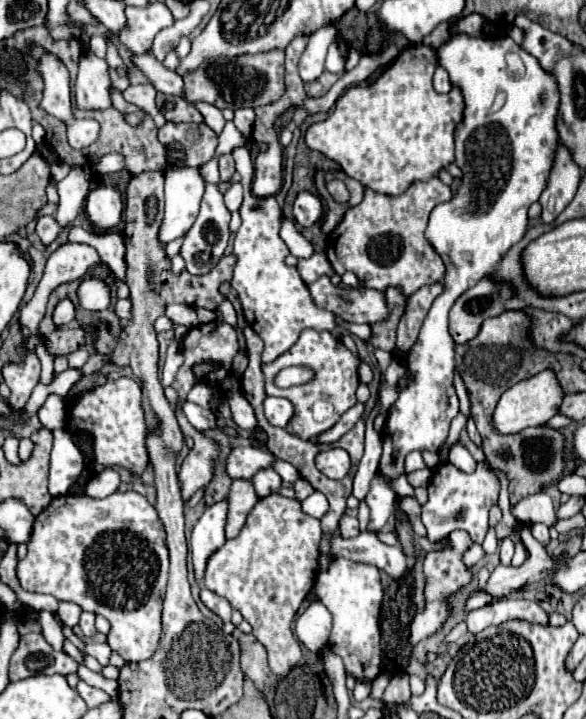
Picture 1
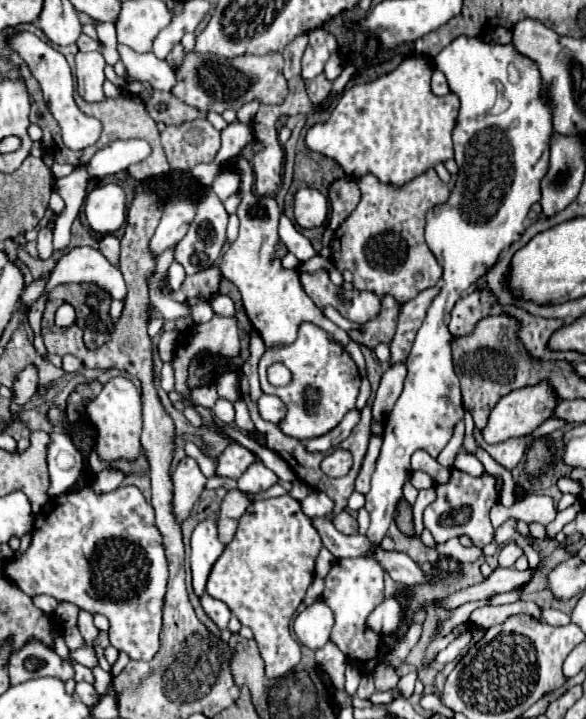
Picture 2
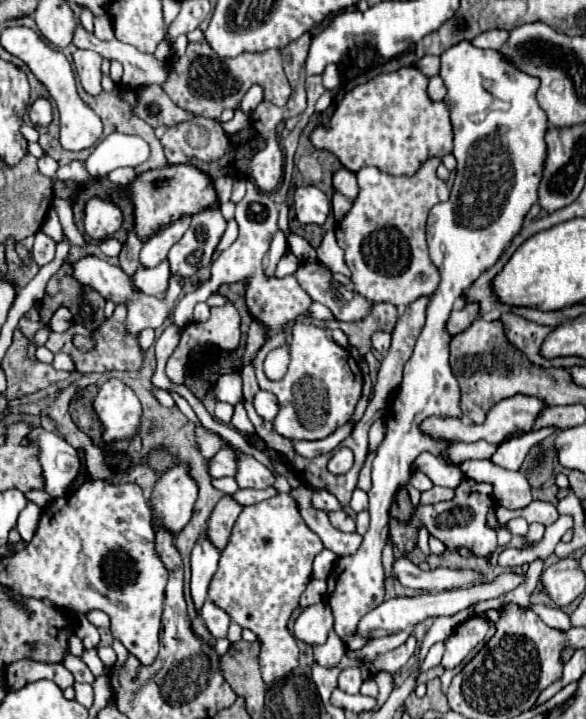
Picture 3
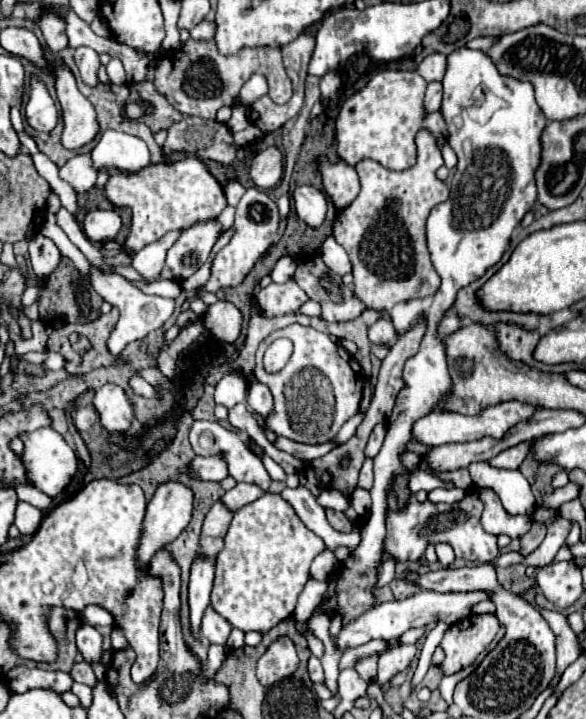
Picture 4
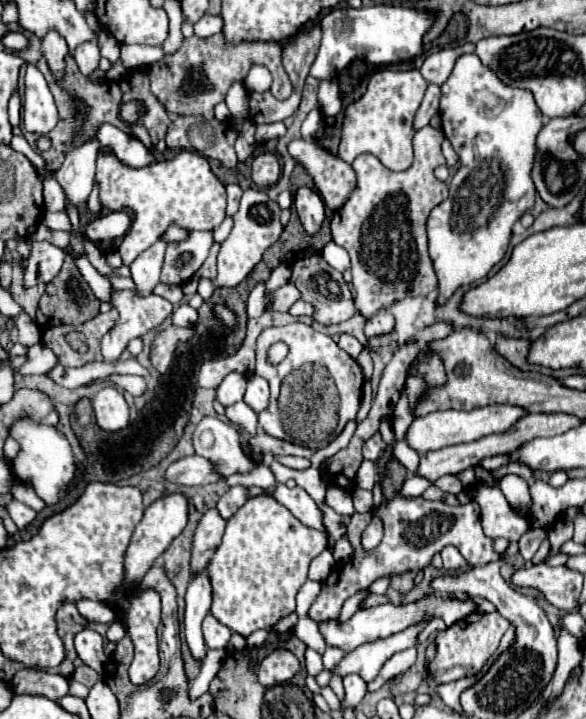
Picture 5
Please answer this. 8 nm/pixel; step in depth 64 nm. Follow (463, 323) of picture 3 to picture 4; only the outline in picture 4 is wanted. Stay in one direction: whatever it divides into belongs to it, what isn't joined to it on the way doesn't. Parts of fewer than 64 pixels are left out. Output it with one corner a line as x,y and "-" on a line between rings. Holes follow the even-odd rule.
450,310
448,316
442,318
442,322
438,326
438,334
444,338
444,336
450,336
450,334
458,332
460,328
462,328
462,318
454,310

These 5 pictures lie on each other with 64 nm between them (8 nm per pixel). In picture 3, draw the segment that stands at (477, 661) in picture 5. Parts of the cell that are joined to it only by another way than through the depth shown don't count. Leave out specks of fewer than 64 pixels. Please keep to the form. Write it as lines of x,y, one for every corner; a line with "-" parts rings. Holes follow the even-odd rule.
472,616
462,622
448,638
446,638
446,652
442,656
444,668
454,668
462,664
470,654
486,644
486,640
494,634
494,624
486,624
486,620

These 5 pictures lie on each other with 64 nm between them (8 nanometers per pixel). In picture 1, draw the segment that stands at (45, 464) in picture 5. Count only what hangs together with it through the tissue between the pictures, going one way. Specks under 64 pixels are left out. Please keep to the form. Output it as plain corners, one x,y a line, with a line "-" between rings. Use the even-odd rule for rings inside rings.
54,430
54,448
50,464
50,494
54,498
66,496
70,486
84,470
84,456
66,430

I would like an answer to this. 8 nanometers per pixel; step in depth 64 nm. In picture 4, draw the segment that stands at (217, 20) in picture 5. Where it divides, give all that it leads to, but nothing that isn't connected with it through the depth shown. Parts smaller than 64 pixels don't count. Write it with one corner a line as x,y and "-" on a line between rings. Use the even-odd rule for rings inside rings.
204,20
202,24
198,24
196,28
190,30
190,36
194,40
210,40
214,36
214,22
206,22

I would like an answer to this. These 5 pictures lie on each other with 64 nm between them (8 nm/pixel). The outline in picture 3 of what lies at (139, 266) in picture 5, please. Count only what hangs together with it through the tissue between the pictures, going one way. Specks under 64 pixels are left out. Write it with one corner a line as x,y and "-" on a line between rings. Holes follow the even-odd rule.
186,214
186,216
182,216
182,218
178,218
178,220
170,222
170,224
166,224
164,228
160,228
160,230
144,244
144,248
142,248
142,252
140,252
140,262
142,262
142,266
144,266
144,268
152,268
152,266
156,266
158,262
162,262
162,260
166,258
168,250
184,236
186,228
190,226
190,220
192,220
192,216

